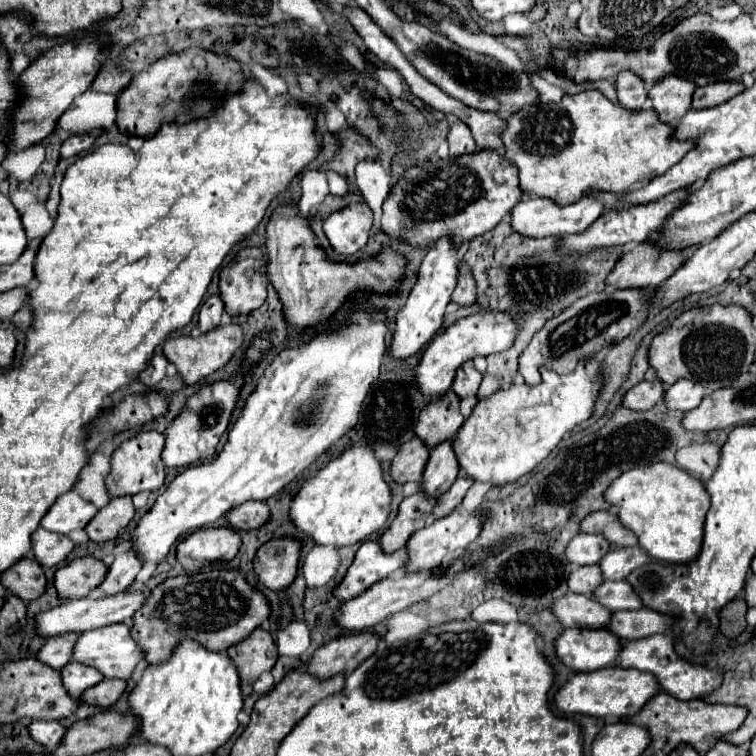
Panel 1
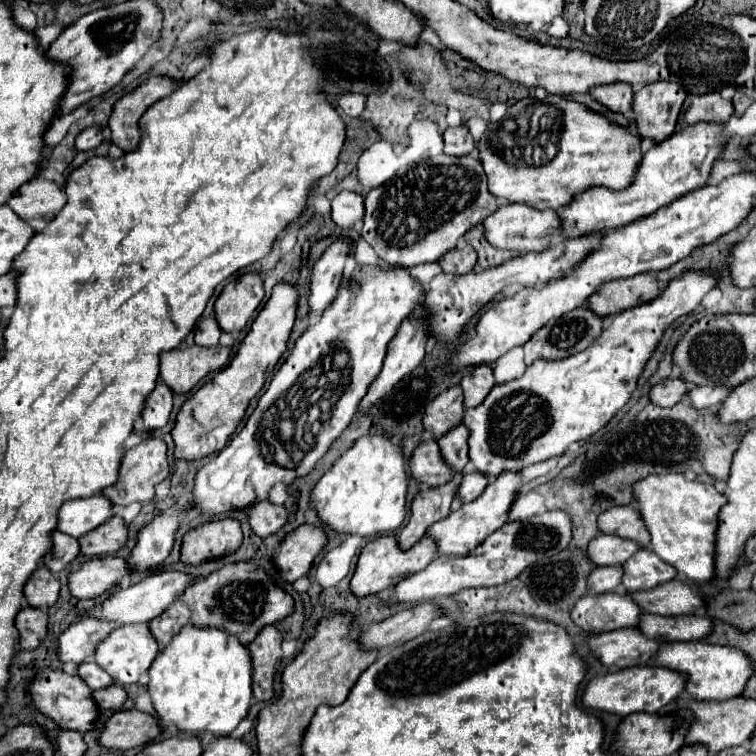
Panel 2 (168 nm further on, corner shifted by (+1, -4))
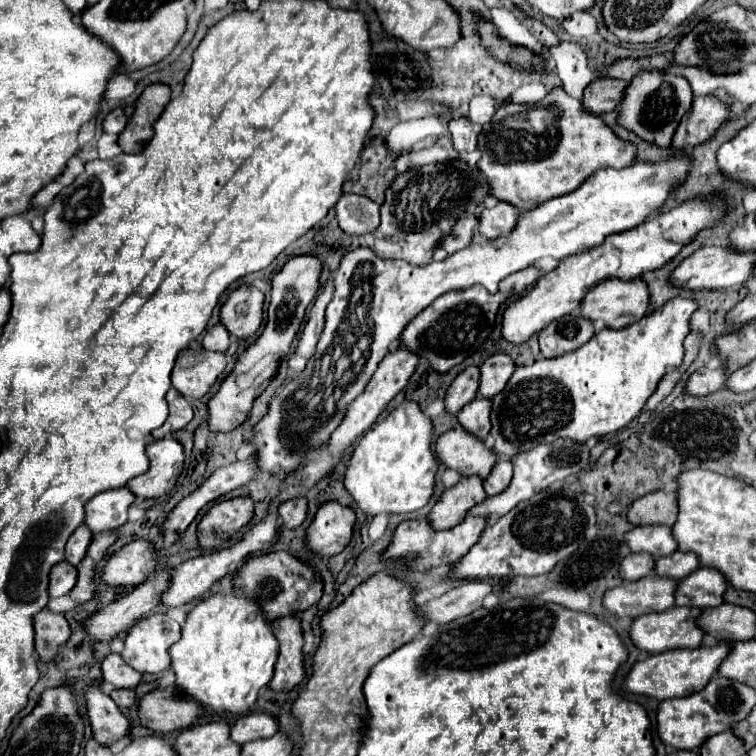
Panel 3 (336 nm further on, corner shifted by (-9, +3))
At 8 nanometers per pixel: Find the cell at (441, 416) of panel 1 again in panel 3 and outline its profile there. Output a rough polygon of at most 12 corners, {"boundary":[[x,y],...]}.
{"boundary":[[478,366],[446,390],[446,410],[460,412],[478,396]]}

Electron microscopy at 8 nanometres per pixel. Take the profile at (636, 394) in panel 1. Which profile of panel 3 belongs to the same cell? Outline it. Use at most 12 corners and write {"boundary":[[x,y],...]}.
{"boundary":[[700,368],[688,376],[684,392],[706,396],[720,390],[728,374]]}

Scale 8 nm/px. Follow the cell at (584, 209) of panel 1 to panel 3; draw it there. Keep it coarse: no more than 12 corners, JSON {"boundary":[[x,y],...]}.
{"boundary":[[510,202],[486,208],[478,232],[496,240],[508,236],[520,218]]}

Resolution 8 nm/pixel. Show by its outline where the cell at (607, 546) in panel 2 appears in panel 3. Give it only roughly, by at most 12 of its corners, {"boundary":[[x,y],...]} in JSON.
{"boundary":[[636,526],[624,534],[632,552],[654,558],[676,552],[666,526]]}

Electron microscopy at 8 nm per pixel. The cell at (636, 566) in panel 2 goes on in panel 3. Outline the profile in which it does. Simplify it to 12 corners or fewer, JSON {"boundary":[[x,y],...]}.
{"boundary":[[674,552],[654,562],[660,578],[682,580],[698,568],[694,554]]}

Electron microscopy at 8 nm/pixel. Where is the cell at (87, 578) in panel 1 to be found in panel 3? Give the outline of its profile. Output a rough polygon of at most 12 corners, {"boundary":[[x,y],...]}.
{"boundary":[[136,540],[110,556],[102,580],[142,584],[156,566],[156,550]]}

